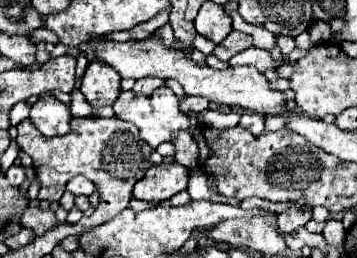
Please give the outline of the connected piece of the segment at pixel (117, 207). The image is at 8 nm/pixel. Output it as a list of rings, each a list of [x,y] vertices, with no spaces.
[[[26,118],[24,122],[18,124],[16,142],[34,162],[34,170],[40,180],[38,200],[58,202],[66,190],[66,184],[76,174],[86,176],[88,180],[96,184],[100,194],[100,204],[90,218],[90,222],[94,222],[96,226],[98,222],[100,224],[108,222],[110,218],[114,218],[128,206],[136,180],[144,176],[146,170],[152,166],[150,164],[152,148],[146,142],[142,142],[136,126],[120,118],[108,118],[108,120],[106,118],[74,118],[70,134],[62,138],[42,138],[42,134],[38,134],[38,130],[34,130],[34,126],[30,126],[30,120]]]

